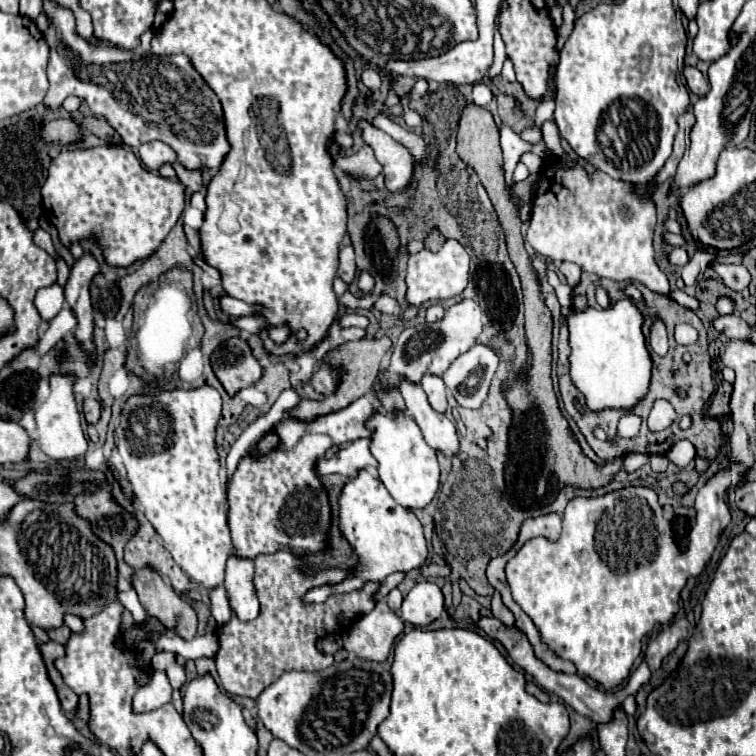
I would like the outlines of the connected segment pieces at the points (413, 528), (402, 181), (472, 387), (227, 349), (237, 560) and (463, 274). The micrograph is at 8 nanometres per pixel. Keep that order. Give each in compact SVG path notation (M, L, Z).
M360 469L358 475L350 477L340 489L340 535L352 547L352 555L356 557L356 565L346 567L346 575L338 583L322 583L312 585L304 591L304 603L324 603L330 595L360 591L366 583L380 583L392 571L412 571L418 569L428 555L424 529L412 509L398 505L380 483L380 479L372 477L366 469Z
M366 119L358 121L358 129L362 133L362 139L372 145L376 159L384 167L386 187L390 191L406 189L412 179L412 171L414 171L414 159L412 159L410 151Z
M476 343L448 367L444 373L444 383L462 407L476 409L482 405L498 361L500 355L492 347Z
M240 337L224 341L212 353L212 369L228 395L250 387L262 375L262 367L252 357L248 343Z
M230 555L226 563L226 597L228 605L240 621L250 621L258 615L258 597L252 581L254 559Z
M450 239L444 243L444 247L438 253L432 253L428 249L422 249L418 253L414 253L408 259L408 303L412 305L420 305L426 301L438 301L438 299L450 299L458 293L462 293L462 289L468 283L468 269L470 269L470 257L466 253L466 249Z

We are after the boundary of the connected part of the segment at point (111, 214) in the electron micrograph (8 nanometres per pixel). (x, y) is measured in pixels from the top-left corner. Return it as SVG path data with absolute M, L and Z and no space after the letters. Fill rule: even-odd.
M122 147L64 149L50 163L48 177L42 185L42 203L46 217L60 231L60 239L64 245L70 245L70 241L86 239L90 235L98 235L102 239L106 263L114 267L128 267L134 261L152 255L156 247L164 241L168 231L174 227L184 209L184 187L180 183L174 183L159 174L145 170L134 153Z

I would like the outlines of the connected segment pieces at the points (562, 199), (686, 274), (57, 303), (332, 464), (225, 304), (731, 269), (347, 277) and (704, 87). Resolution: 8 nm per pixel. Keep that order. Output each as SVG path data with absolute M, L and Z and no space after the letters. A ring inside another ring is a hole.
M554 161L550 169L542 169L540 183L534 195L532 203L532 219L528 229L528 243L544 257L550 257L552 261L572 261L584 271L596 273L600 277L608 277L614 281L640 281L648 289L668 295L670 285L666 275L658 269L654 259L654 237L656 227L656 207L648 201L632 193L632 187L624 181L616 181L602 171L596 171L592 177L586 175L582 167L576 167L572 161L568 161L568 171L562 163Z
M706 249L696 251L694 257L682 267L682 279L684 279L684 284L686 286L696 285L698 275L700 275L702 271L706 271L706 267L708 267L710 261L712 261L712 251L706 251Z
M58 283L38 289L36 299L34 299L34 305L36 305L36 309L38 309L44 323L50 323L60 313L64 303L66 303L64 289Z
M368 439L354 441L352 445L340 449L332 459L318 459L316 461L316 473L326 475L326 473L342 473L342 475L352 475L356 467L376 467L376 459L372 459L368 451Z
M222 295L220 299L220 309L228 315L228 317L246 317L246 315L252 315L254 311L258 311L260 307L254 307L254 305L248 305L248 303L244 303L244 301L240 301L240 299L234 299L234 297L230 297L230 295Z
M716 263L714 271L722 277L724 285L730 291L744 291L750 283L750 273L744 265L720 265L720 263Z
M342 247L340 249L338 277L346 283L352 283L354 277L356 277L356 263L354 263L354 249L352 247Z
M686 65L686 67L684 67L684 77L686 77L686 83L688 83L688 87L690 87L692 93L696 93L696 95L700 95L700 97L706 95L706 91L708 91L708 81L706 81L706 77L700 73L698 67Z

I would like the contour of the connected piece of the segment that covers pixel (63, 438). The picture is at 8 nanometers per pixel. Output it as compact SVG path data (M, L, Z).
M62 375L50 377L50 397L36 407L38 445L50 459L56 459L56 461L80 457L88 447L84 431L82 431L82 415L72 395L72 387L74 387L72 383L74 383L72 379L62 377Z

